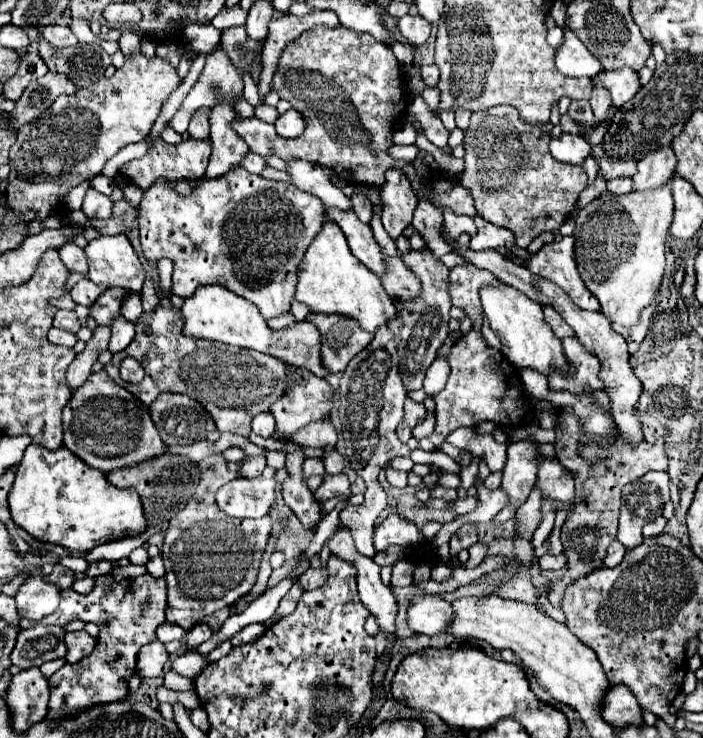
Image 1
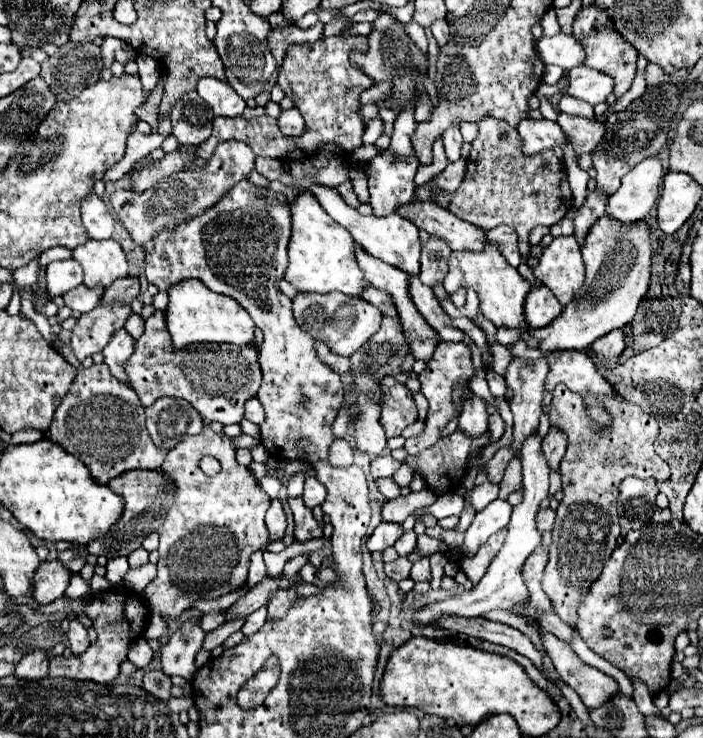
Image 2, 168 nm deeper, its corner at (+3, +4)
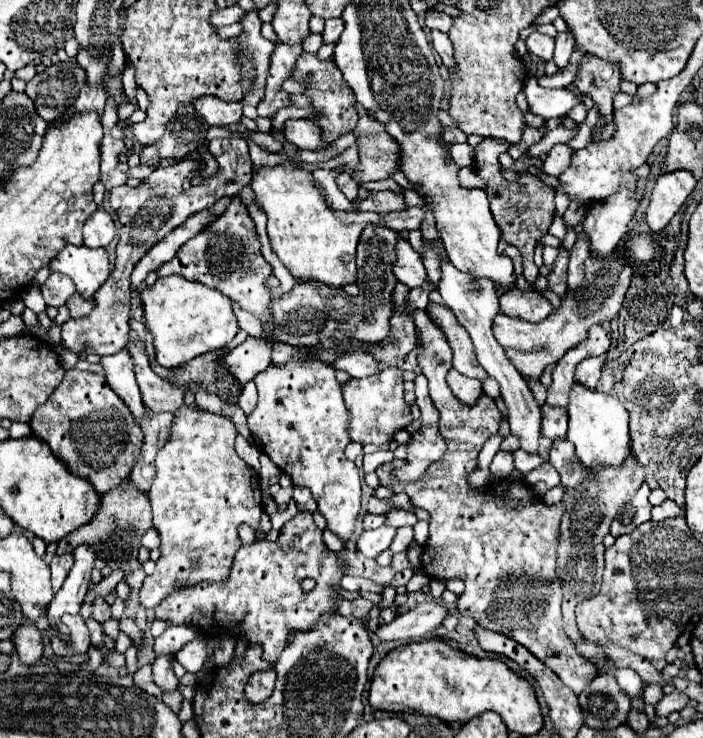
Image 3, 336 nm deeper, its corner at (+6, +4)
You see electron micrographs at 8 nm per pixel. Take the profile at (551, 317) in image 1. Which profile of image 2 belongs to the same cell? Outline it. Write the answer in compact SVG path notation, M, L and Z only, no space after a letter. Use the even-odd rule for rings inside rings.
M545 285L533 287L525 299L525 319L529 327L545 327L561 311L563 305L555 299L555 295Z

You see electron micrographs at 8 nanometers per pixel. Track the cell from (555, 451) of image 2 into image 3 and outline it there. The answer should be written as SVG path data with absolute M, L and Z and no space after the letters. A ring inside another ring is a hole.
M542 407L542 435L556 441L556 439L564 439L566 437L566 427L568 427L568 415L566 411L558 409L558 407Z

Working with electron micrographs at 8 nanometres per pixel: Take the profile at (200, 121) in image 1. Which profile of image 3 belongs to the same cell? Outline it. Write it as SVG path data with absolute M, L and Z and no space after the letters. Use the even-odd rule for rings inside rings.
M184 103L184 107L178 107L174 119L170 119L162 139L144 147L142 163L158 165L158 159L162 157L174 159L196 151L196 147L206 141L206 129L208 125L200 119L198 111L194 111L194 103Z

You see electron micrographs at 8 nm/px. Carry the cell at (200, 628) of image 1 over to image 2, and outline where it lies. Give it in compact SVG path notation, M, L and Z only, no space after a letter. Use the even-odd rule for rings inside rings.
M190 618L161 647L161 669L165 675L181 675L187 681L197 673L195 655L203 645L203 629L199 627L200 618Z

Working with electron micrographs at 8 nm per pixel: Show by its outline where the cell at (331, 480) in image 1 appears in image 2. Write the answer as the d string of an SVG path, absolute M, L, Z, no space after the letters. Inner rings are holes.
M309 477L305 479L305 491L303 491L303 501L307 507L317 507L325 501L327 497L327 489L315 479L315 477Z

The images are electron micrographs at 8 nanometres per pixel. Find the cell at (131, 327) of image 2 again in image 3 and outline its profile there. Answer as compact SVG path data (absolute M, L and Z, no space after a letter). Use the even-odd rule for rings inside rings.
M134 339L132 343L128 343L126 349L132 355L134 365L136 365L136 381L142 391L144 405L156 413L160 413L160 411L176 413L184 405L182 391L178 391L178 387L170 387L170 383L166 379L158 377L150 369L150 363L146 359L146 351L144 351L144 345L140 339Z

